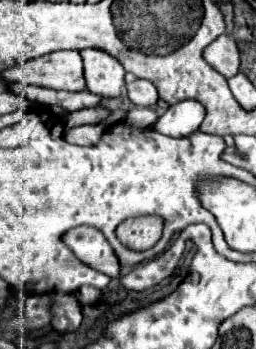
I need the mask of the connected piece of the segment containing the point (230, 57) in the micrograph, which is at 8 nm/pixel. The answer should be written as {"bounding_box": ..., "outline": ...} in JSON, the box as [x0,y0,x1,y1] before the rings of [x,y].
{"bounding_box":[204,34,240,78],"outline":[[[228,34],[218,36],[212,44],[206,46],[204,60],[222,76],[226,78],[236,76],[240,70],[240,52],[238,52],[236,40],[230,38]]]}

